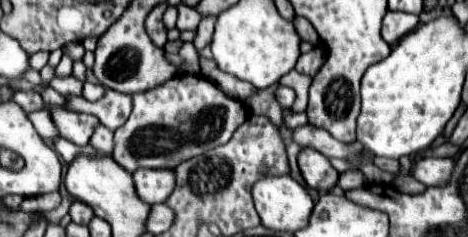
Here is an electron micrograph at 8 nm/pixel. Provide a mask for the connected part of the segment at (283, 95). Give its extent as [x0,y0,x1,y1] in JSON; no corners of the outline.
[274,87,296,107]

